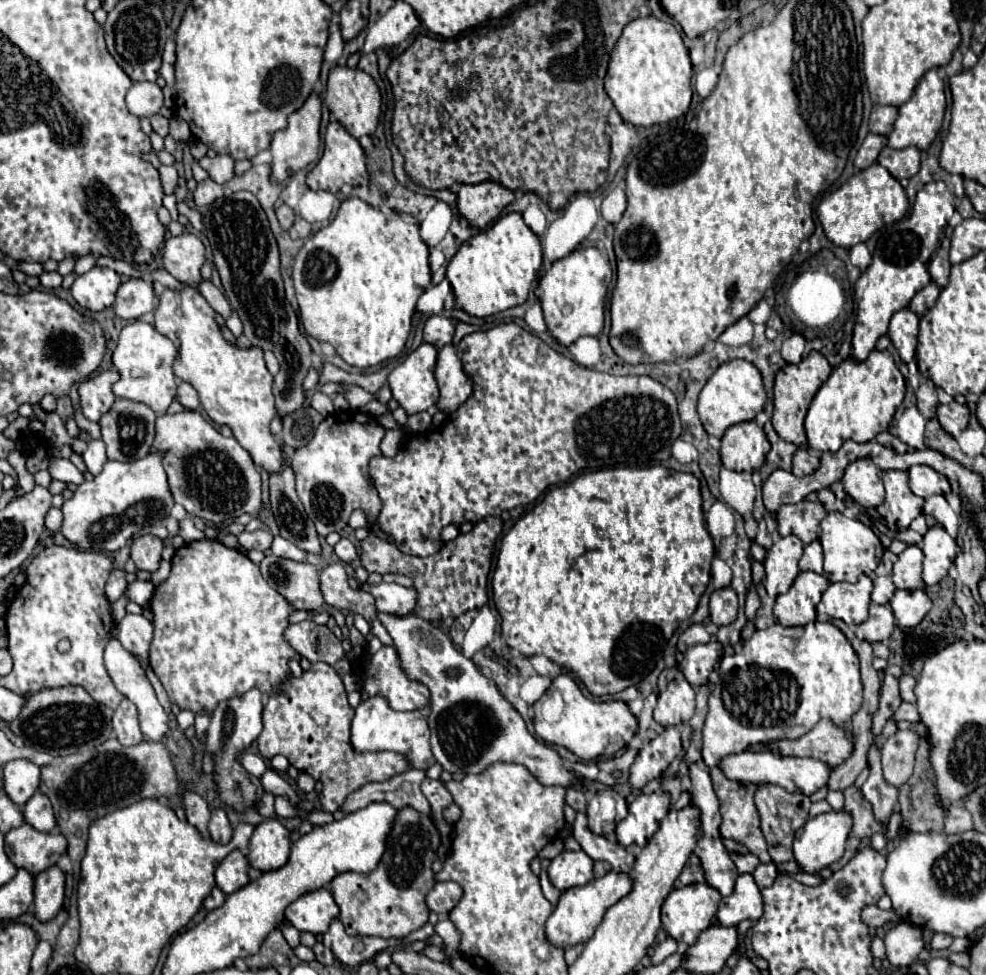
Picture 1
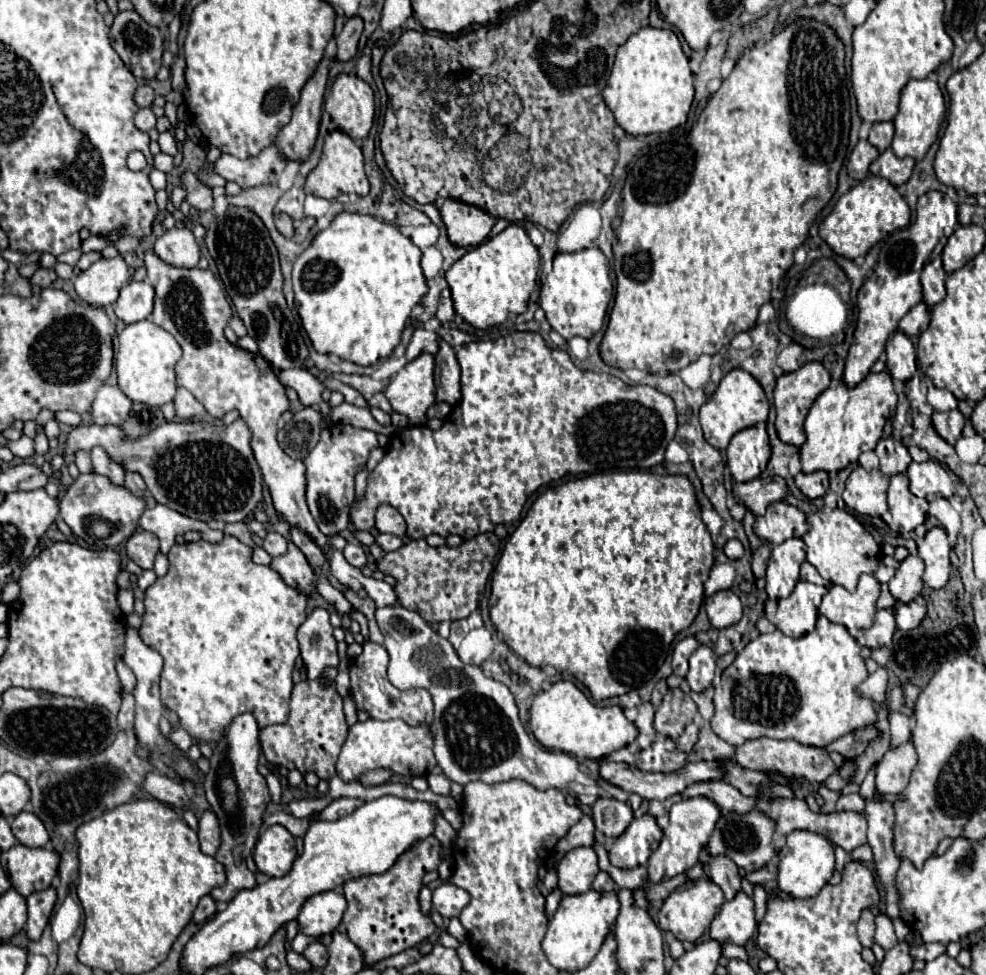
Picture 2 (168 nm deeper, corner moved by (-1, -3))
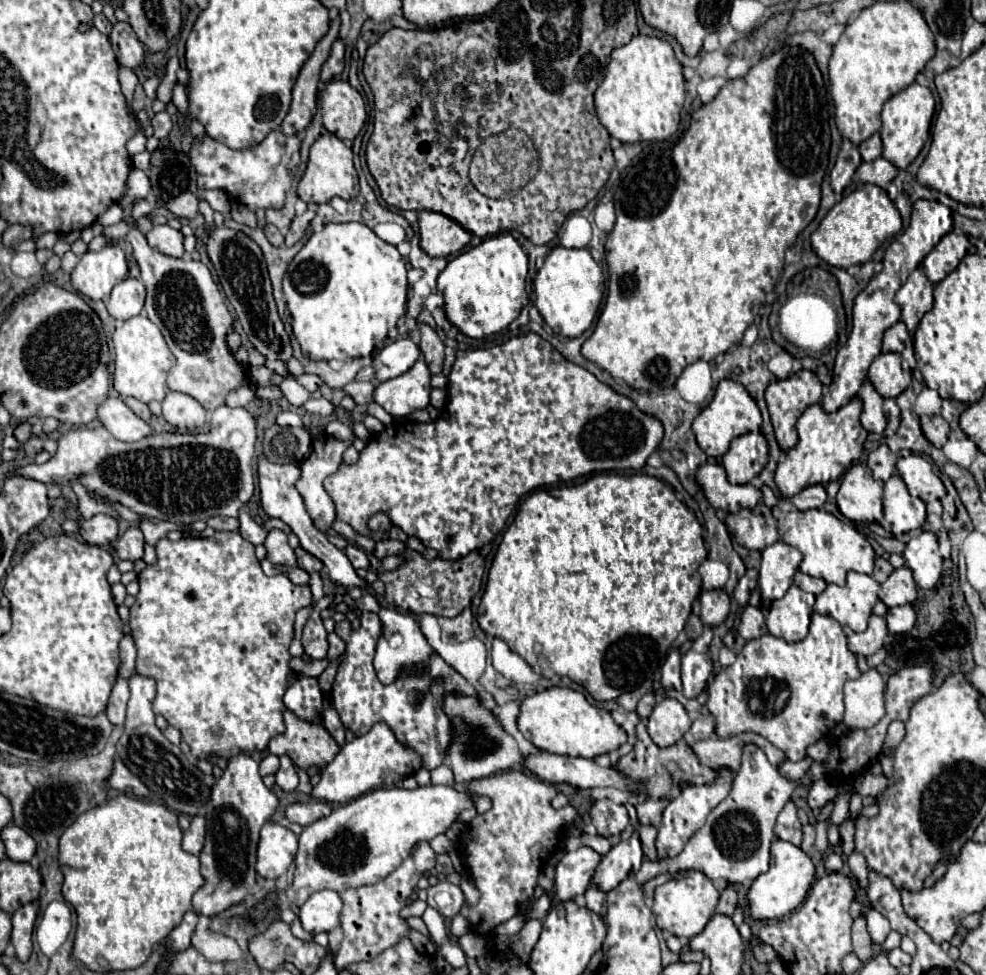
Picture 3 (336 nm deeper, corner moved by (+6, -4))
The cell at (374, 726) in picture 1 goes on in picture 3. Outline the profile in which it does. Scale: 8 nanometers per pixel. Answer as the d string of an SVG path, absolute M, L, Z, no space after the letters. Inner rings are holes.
M377 723L367 735L345 743L339 755L321 771L321 781L313 787L311 795L325 803L349 803L365 795L367 791L393 787L405 777L415 775L417 769L421 769L421 759L417 757L417 753L403 747L385 723Z

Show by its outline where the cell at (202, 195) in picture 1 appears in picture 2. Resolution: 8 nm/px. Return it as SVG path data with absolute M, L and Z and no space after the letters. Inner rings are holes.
M186 172L184 174L184 188L188 190L188 196L186 196L186 202L194 208L198 208L200 212L206 212L214 206L214 200L212 200L212 190L208 186L204 186L192 172Z

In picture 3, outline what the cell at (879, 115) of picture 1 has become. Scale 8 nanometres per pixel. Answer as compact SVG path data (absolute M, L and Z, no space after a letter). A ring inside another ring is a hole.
M879 133L871 135L867 141L863 141L859 145L859 153L861 153L863 161L867 161L867 163L881 157L881 151L883 151L883 145L881 145L881 135Z

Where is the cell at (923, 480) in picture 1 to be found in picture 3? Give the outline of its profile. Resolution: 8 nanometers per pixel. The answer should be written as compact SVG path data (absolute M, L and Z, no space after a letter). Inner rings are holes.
M921 455L901 457L897 461L897 473L907 483L907 489L909 493L913 493L913 497L921 497L923 501L945 497L945 485L933 473L931 463Z

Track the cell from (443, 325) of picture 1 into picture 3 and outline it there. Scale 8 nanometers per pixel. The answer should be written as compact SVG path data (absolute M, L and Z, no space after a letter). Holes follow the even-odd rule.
M409 337L387 343L373 357L373 363L371 363L373 379L377 377L377 381L387 381L387 379L403 375L405 371L411 369L411 365L417 361L419 355L421 355L419 347Z

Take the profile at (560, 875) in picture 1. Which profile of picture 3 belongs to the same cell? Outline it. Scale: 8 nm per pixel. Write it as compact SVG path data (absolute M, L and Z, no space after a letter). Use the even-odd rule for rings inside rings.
M585 845L575 851L567 851L555 867L555 895L561 901L583 895L591 885L591 877L599 861L601 855Z

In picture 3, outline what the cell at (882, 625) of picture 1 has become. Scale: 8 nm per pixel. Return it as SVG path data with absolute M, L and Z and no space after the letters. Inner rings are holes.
M871 615L869 619L869 627L863 631L863 633L853 633L849 637L849 651L855 653L855 655L873 655L877 649L883 647L885 643L885 637L887 637L887 625L885 625L885 619L883 617L877 617L877 615Z

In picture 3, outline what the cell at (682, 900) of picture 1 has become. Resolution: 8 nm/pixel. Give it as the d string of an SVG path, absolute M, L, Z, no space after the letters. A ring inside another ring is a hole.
M679 871L667 883L663 883L655 889L653 915L655 915L657 927L667 929L669 933L673 933L677 937L691 939L705 929L707 921L715 913L717 901L719 901L719 891L715 889L713 881L705 873L701 873L701 871Z

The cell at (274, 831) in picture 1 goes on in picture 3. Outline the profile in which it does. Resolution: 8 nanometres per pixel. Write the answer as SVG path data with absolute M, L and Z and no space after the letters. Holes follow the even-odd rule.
M265 823L257 849L257 873L265 879L279 879L287 873L295 853L297 835L279 823Z

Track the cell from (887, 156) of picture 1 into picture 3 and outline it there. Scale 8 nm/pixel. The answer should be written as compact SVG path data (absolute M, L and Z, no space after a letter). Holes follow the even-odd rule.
M879 157L871 163L861 163L857 173L855 173L855 183L873 183L877 187L885 187L887 183L891 183L895 179L895 175L899 173L899 169L889 163L885 157Z

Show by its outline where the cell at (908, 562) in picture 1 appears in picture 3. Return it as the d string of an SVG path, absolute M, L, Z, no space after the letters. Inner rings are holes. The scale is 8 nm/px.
M909 567L895 569L885 583L881 583L879 599L891 609L913 603L917 599L917 585L913 581L913 573Z

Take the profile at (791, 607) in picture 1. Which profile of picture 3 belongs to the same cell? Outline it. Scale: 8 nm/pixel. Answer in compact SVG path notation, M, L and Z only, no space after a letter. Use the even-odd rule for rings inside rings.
M791 585L783 599L773 601L765 615L765 623L771 635L795 643L807 637L809 619L813 613L815 595L801 591L797 585Z

